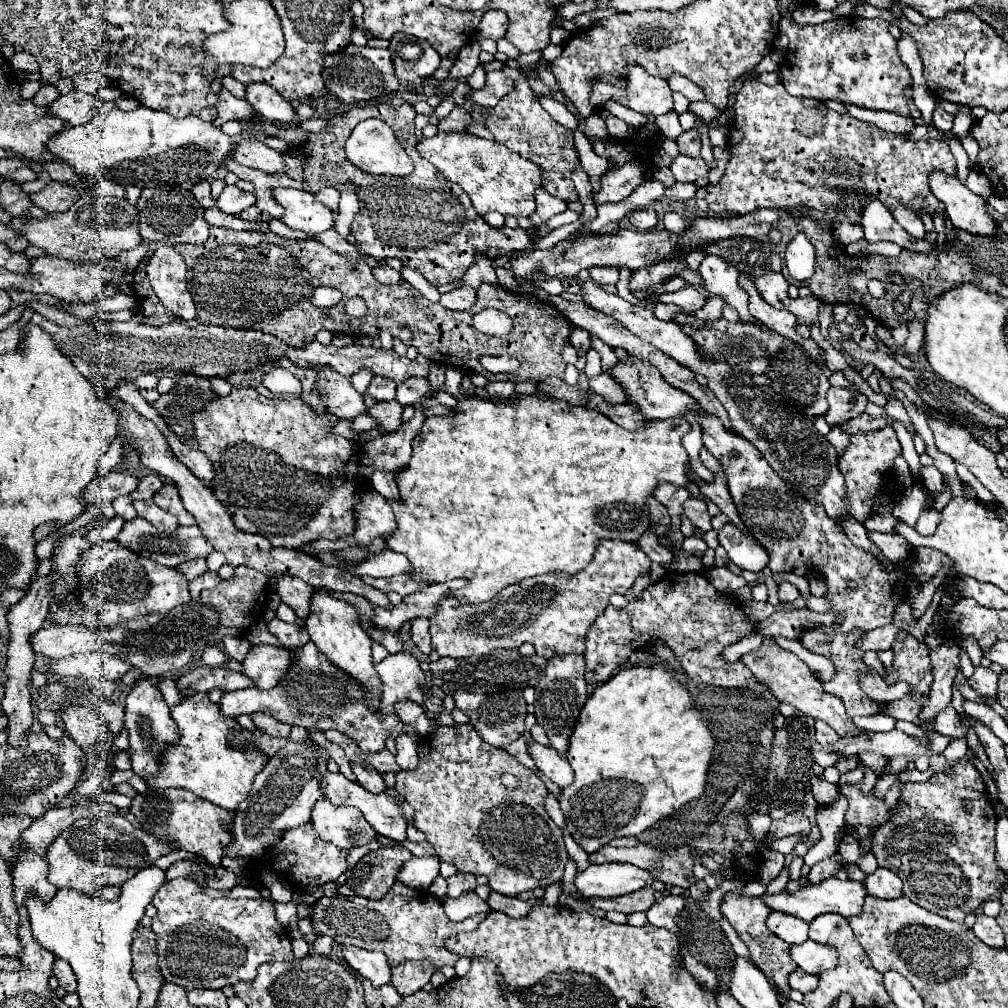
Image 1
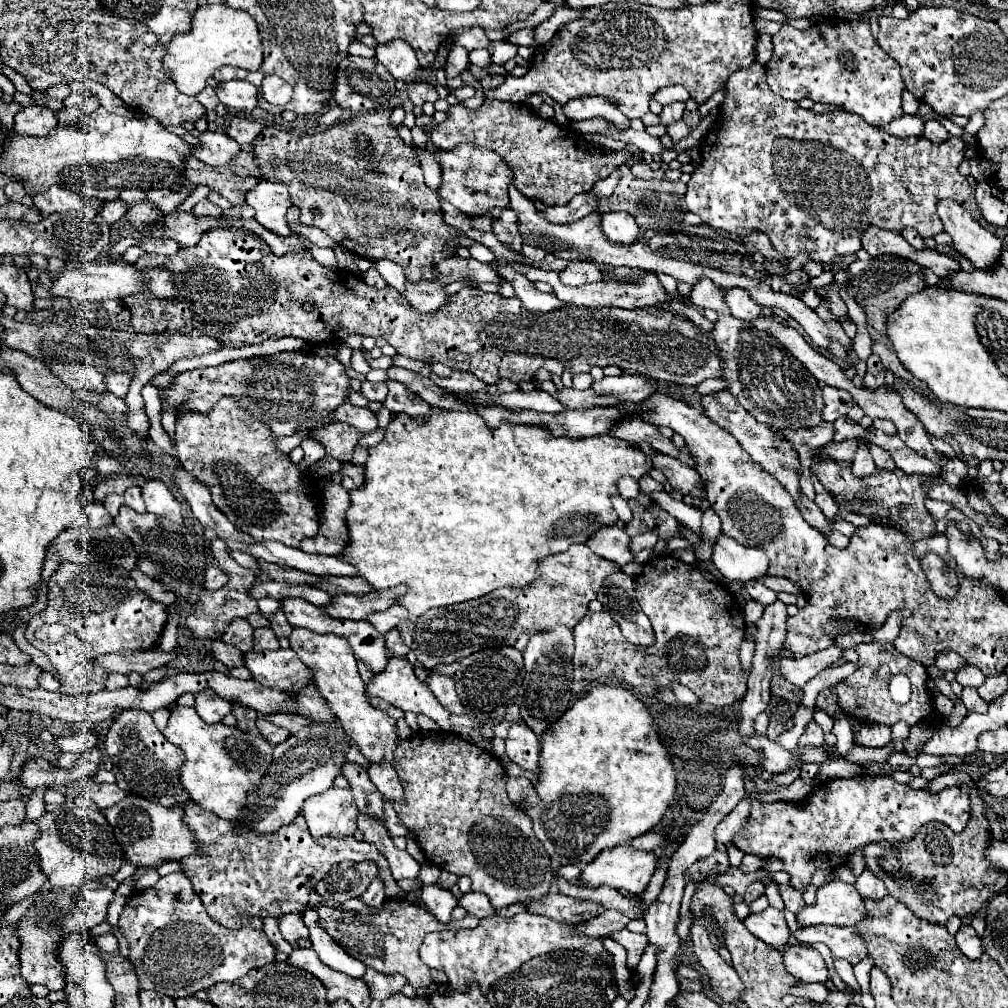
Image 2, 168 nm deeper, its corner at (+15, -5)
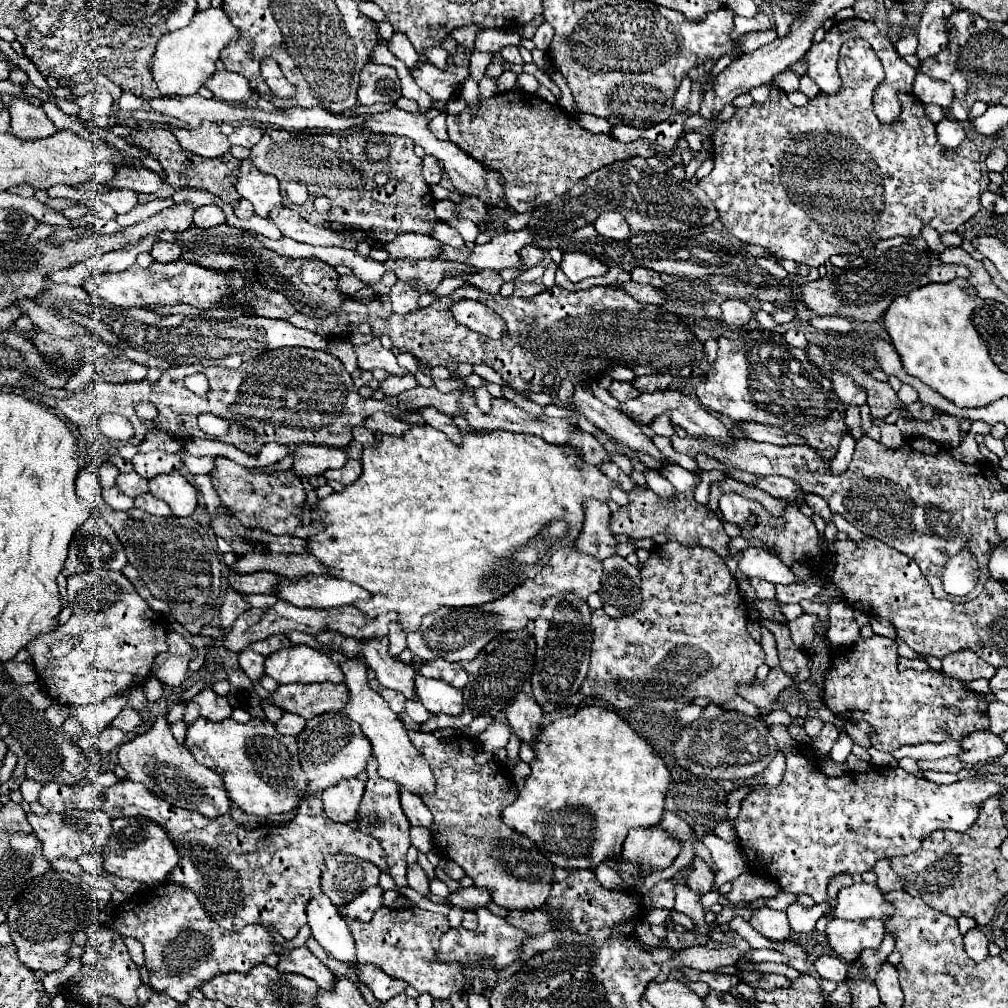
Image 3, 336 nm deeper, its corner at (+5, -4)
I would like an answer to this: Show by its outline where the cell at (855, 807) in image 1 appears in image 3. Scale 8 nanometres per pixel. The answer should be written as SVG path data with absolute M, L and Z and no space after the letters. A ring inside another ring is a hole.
M769 726L769 734L775 738L777 748L787 756L787 770L779 786L757 786L741 802L741 812L733 820L739 844L747 854L751 870L769 876L779 882L783 892L809 894L815 902L827 900L827 884L837 874L855 874L873 870L879 858L903 856L917 852L933 830L951 828L957 832L967 832L979 816L979 804L991 796L999 796L1007 788L999 782L987 778L959 780L947 786L939 786L917 778L903 768L873 768L863 774L847 772L839 778L825 776L817 766L807 762L803 748L787 734L785 726Z

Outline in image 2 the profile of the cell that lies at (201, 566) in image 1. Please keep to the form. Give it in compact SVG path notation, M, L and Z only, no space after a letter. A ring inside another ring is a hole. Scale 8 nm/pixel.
M133 569L129 575L135 579L139 591L145 593L147 597L153 597L155 601L159 601L159 603L163 603L163 605L167 605L167 607L175 603L175 595L169 593L169 591L165 591L165 587L163 587L159 581L147 577L147 575L141 573L139 569Z

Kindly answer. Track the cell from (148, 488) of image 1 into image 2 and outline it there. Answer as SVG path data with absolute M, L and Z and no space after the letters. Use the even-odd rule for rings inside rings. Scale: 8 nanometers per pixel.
M129 487L129 489L123 493L123 497L125 497L125 503L127 503L131 509L135 509L137 513L145 513L145 503L143 503L141 489L139 489L139 487Z

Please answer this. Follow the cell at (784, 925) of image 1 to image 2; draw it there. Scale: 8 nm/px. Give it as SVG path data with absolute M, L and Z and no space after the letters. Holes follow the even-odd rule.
M767 907L761 913L751 913L743 921L743 925L747 927L749 933L753 933L757 939L765 941L767 945L771 945L775 949L781 949L781 947L787 945L789 929L787 929L785 917L783 917L783 913L779 909Z

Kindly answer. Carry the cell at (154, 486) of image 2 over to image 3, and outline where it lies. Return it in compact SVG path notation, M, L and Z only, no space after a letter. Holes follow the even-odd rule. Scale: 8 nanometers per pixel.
M179 472L151 478L149 490L155 498L171 506L173 516L189 516L197 508L197 490Z

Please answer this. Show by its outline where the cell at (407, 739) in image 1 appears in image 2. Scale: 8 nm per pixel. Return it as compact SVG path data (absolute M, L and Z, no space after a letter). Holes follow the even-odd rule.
M371 765L369 777L375 787L385 795L385 799L389 799L391 803L403 803L403 787L393 765Z

